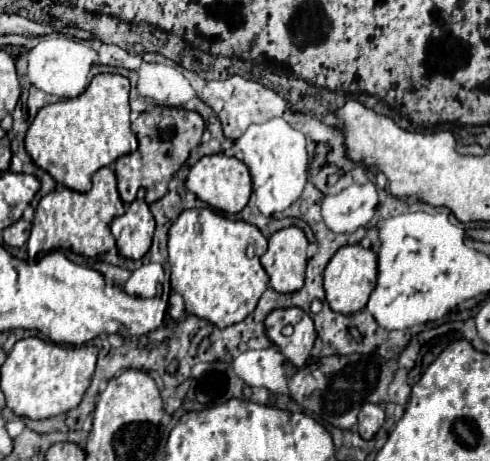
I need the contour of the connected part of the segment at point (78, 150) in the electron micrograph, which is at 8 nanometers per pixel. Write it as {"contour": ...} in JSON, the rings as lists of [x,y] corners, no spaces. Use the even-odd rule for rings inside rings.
{"contour":[[[102,73],[90,81],[82,95],[42,107],[26,133],[26,151],[32,161],[48,171],[56,183],[86,193],[92,175],[100,167],[114,163],[120,155],[128,155],[138,147],[130,129],[128,91],[130,81],[126,77]]]}

